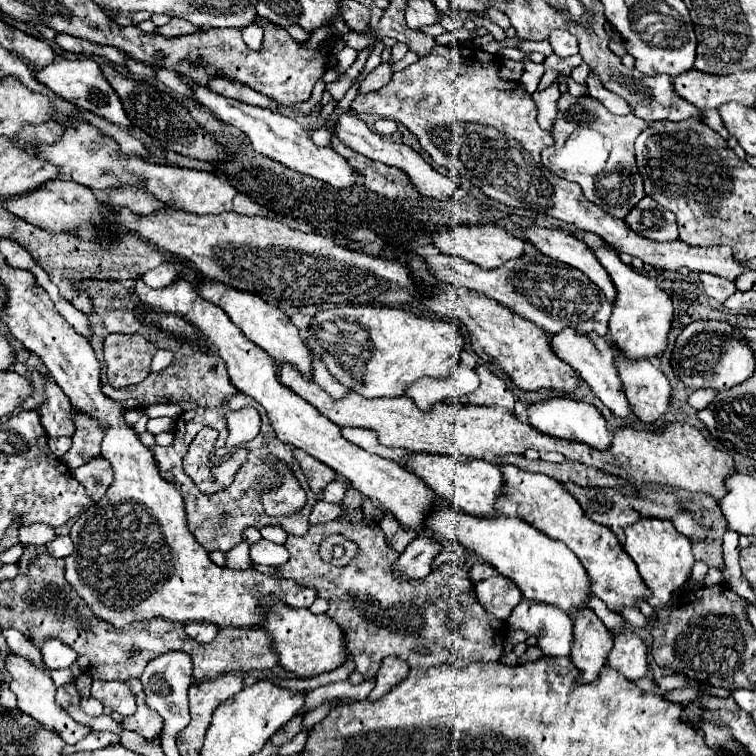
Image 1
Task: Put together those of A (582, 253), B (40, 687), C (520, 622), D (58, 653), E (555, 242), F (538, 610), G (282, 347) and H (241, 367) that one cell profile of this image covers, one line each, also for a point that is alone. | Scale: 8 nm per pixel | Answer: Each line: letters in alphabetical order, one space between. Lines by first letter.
A E
B
C F
D
G
H

